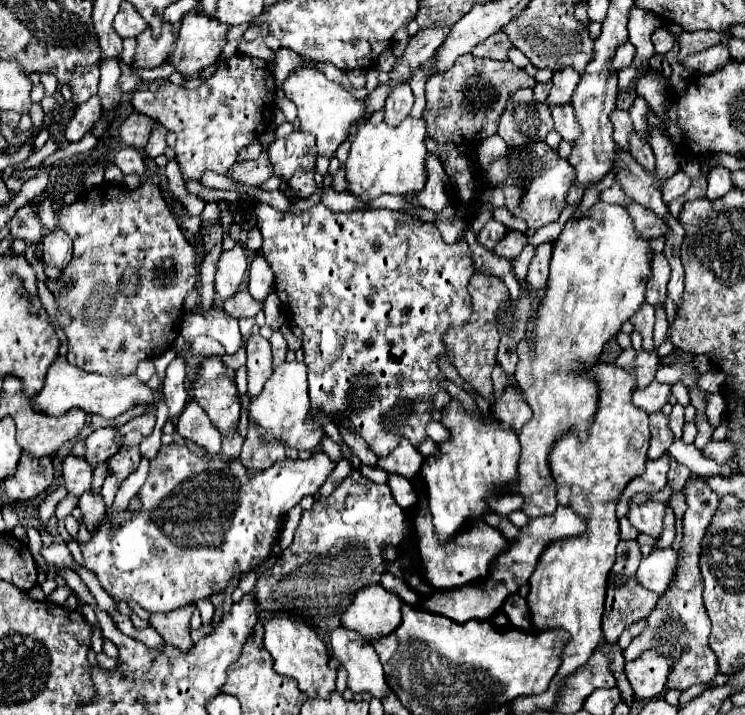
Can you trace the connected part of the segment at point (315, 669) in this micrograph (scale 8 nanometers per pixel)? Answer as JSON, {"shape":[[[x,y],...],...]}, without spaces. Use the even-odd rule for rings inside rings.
{"shape":[[[272,616],[264,622],[264,648],[274,658],[274,670],[282,676],[294,678],[298,688],[306,692],[310,698],[328,698],[328,694],[336,688],[336,670],[328,668],[328,650],[326,644],[320,640],[314,628],[306,626],[304,622],[286,618],[286,616]]]}

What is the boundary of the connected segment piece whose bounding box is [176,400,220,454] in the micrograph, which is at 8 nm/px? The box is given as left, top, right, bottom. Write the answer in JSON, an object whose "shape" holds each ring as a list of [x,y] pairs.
{"shape":[[[194,400],[188,402],[184,412],[180,414],[176,430],[182,438],[204,446],[208,454],[220,452],[220,432],[216,430],[212,420],[208,420],[208,414]]]}

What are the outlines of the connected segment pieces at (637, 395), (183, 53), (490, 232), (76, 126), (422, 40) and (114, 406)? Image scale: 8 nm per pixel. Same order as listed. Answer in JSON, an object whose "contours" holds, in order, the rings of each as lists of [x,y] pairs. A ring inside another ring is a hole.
{"contours":[[[[652,382],[650,386],[646,388],[638,388],[634,392],[634,406],[648,412],[648,414],[654,414],[654,412],[660,412],[662,406],[668,402],[668,394],[670,394],[670,384],[660,384],[660,382]]],[[[190,12],[184,16],[174,54],[168,58],[168,64],[184,76],[194,76],[204,70],[220,56],[226,46],[226,24],[220,24],[214,18],[204,14]]],[[[492,218],[492,220],[486,222],[484,228],[478,232],[478,242],[480,242],[484,248],[492,250],[494,244],[496,244],[504,234],[506,234],[506,226],[504,226],[502,222],[498,222],[498,220]]],[[[94,96],[94,98],[90,98],[88,102],[76,106],[76,112],[74,112],[70,124],[68,124],[66,130],[64,130],[64,136],[66,136],[70,142],[80,140],[86,132],[92,130],[92,124],[94,124],[100,116],[102,116],[100,98]]],[[[448,24],[444,28],[426,28],[420,30],[416,36],[410,38],[410,44],[404,52],[404,58],[400,64],[396,64],[396,78],[410,80],[410,72],[414,68],[420,68],[444,42],[444,36],[448,34]]],[[[58,358],[48,374],[46,374],[46,384],[42,388],[40,394],[34,396],[32,404],[34,408],[50,414],[50,416],[60,416],[64,412],[68,412],[70,408],[82,408],[88,414],[100,414],[104,418],[114,418],[126,410],[130,410],[136,404],[144,404],[150,406],[156,400],[156,392],[152,392],[152,388],[142,382],[136,374],[132,376],[98,376],[92,372],[84,372],[72,364],[68,364],[66,358]]]]}

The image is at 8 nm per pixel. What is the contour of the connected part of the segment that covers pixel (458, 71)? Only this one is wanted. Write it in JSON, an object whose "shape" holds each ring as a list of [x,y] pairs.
{"shape":[[[472,54],[460,56],[452,70],[432,74],[426,82],[426,110],[424,116],[428,120],[428,136],[438,144],[454,144],[462,156],[468,156],[470,150],[478,148],[482,140],[496,134],[496,124],[506,108],[506,102],[512,98],[512,92],[520,88],[534,88],[536,80],[528,76],[522,68],[514,66],[510,60],[490,60],[490,58],[474,58]]]}

